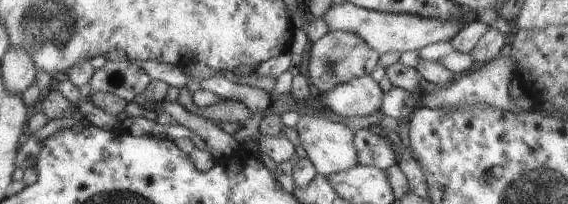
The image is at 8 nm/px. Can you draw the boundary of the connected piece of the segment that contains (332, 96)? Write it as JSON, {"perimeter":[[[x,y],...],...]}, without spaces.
{"perimeter":[[[369,76],[351,78],[319,95],[320,102],[340,117],[366,116],[380,108],[384,91]]]}

